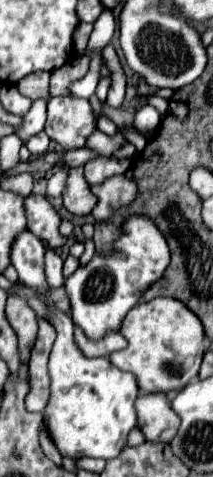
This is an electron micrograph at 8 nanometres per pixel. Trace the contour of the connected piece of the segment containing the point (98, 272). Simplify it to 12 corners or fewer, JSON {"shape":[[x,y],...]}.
{"shape":[[130,218],[114,254],[66,280],[70,318],[90,340],[120,332],[170,252]]}

